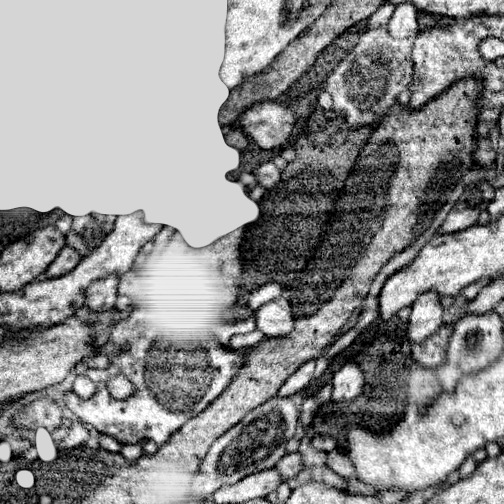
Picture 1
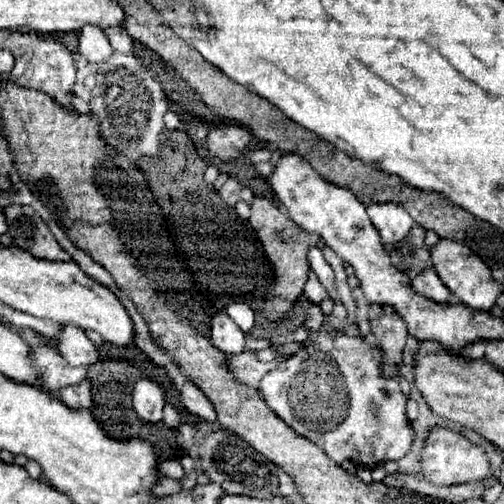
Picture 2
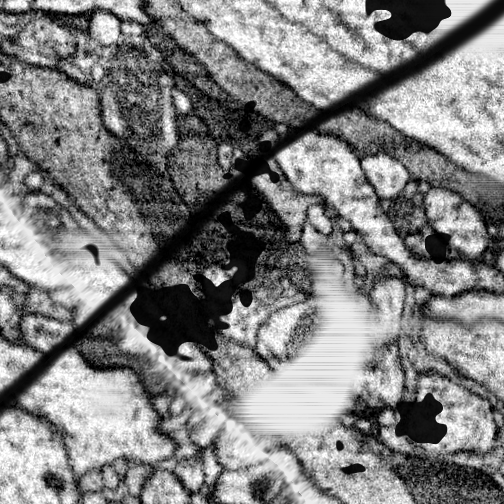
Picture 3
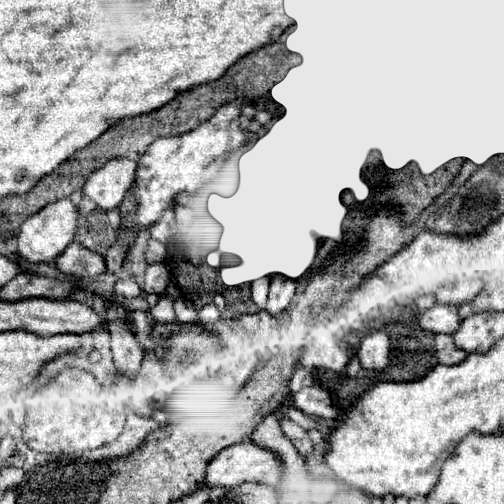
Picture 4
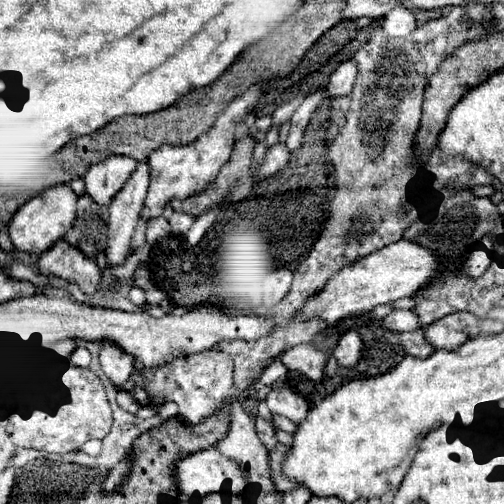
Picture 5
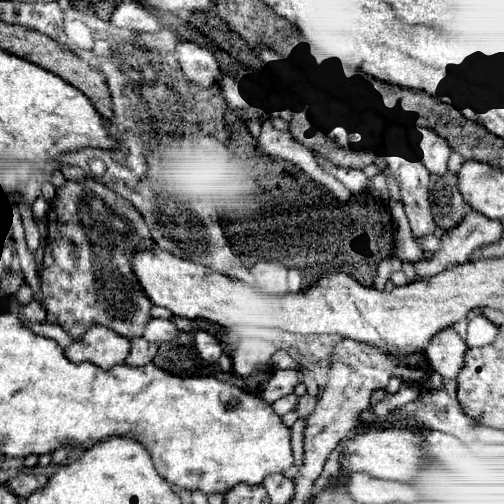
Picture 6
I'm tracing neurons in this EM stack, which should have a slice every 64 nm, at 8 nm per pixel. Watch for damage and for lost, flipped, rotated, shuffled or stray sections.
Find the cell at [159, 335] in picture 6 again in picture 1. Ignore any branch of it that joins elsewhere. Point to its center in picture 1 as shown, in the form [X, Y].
[427, 315]

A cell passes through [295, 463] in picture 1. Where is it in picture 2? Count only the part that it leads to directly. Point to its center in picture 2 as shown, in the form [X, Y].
[207, 497]

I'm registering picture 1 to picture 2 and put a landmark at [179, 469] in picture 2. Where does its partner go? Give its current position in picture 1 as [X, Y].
[307, 440]

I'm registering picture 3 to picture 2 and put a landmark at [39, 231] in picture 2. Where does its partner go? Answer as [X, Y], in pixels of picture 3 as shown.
[56, 220]

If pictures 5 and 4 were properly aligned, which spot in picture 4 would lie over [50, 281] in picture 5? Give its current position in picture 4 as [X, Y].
[65, 281]

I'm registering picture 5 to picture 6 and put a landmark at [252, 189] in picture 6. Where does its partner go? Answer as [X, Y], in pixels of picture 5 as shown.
[290, 199]

